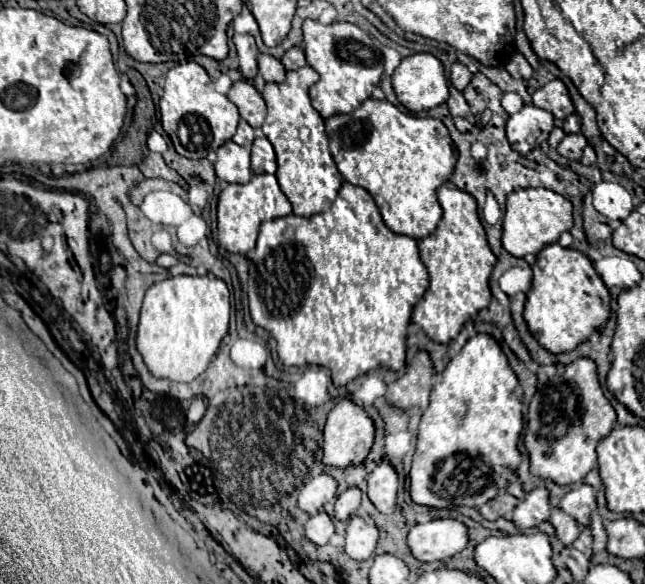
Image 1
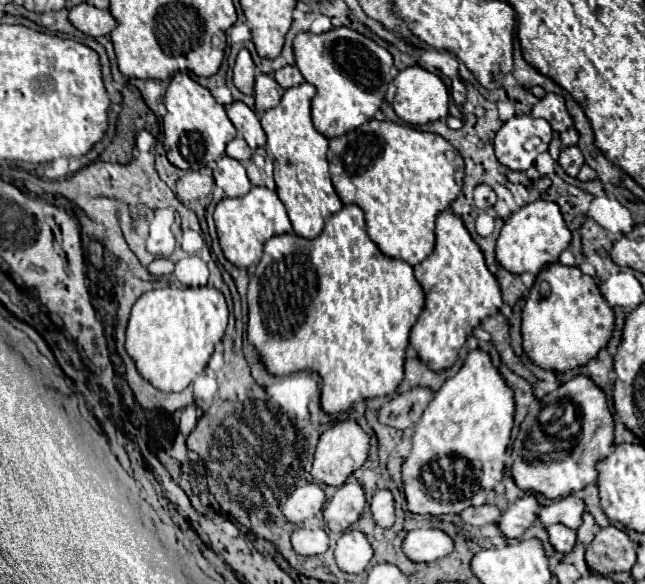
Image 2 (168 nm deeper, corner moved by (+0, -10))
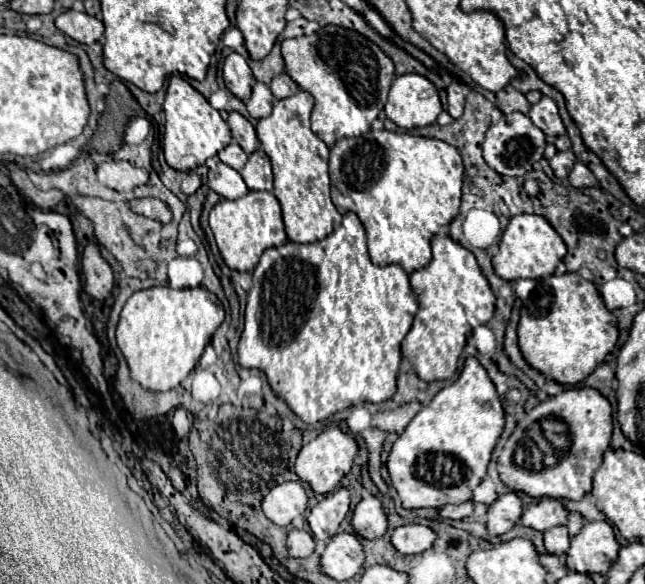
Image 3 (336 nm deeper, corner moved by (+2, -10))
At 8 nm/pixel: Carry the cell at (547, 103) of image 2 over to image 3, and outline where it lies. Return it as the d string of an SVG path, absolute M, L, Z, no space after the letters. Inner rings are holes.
M543 96L537 104L533 104L533 108L529 112L529 118L547 136L563 136L565 134L565 126L561 122L559 110L557 110L555 102L549 96Z

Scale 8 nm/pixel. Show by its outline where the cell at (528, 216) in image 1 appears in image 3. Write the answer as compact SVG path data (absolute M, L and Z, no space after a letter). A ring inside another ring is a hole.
M519 214L511 218L509 226L501 236L499 250L493 256L493 268L495 268L495 274L503 280L519 280L519 278L537 280L547 274L553 274L555 266L565 258L565 254L567 254L565 242L543 216Z

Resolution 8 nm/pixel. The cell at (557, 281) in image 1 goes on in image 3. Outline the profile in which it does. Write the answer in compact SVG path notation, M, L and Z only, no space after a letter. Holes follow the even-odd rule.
M579 274L547 276L523 302L519 348L527 364L557 384L579 384L605 360L619 338L615 316L605 308L593 282Z

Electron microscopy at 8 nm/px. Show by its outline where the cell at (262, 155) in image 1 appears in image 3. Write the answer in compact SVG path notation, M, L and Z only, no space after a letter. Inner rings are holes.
M257 150L249 156L249 162L241 170L241 176L249 190L273 190L273 174L271 162L263 150Z

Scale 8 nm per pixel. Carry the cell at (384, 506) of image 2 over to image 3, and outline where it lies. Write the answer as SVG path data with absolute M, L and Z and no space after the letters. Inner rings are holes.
M375 496L363 498L353 510L351 526L361 538L381 538L387 532L387 518L383 514L381 502Z

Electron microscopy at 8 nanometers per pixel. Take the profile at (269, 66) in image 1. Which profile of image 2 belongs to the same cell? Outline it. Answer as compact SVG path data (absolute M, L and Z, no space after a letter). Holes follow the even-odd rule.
M259 74L255 78L255 106L259 112L265 112L273 106L277 106L283 98L283 88L277 84L277 80L273 76L267 74Z

